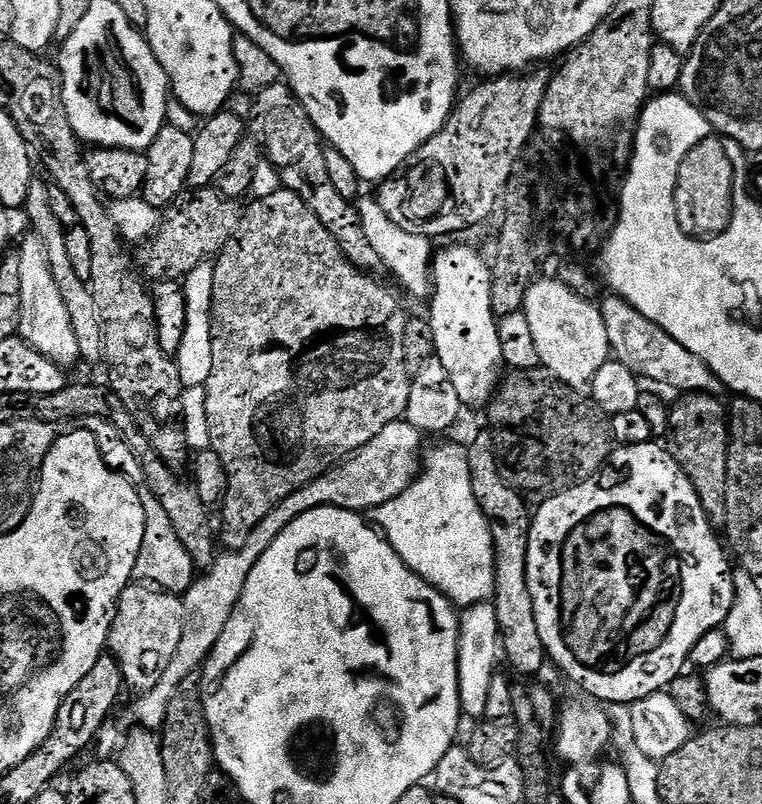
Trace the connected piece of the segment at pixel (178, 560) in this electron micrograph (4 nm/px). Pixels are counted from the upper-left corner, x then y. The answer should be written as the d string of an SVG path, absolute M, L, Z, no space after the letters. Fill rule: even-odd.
M125 458L118 464L118 471L136 485L138 502L142 502L142 510L146 510L146 530L142 534L142 550L138 550L136 555L133 577L137 581L159 588L161 592L183 594L196 579L198 569L190 554L186 554L186 546L182 546L178 533L174 531L174 522L170 522L166 510L162 510L162 502L158 502L158 498L144 480L144 471L137 460Z

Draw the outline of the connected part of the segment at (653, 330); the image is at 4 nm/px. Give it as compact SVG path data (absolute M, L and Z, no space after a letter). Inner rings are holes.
M608 294L604 301L599 301L598 307L602 322L606 322L611 355L626 365L637 378L653 380L654 383L665 384L668 388L677 388L677 393L680 394L706 392L710 396L719 397L725 391L724 383L708 369L702 358L690 354L686 346L674 342L674 338L666 334L666 330L650 322L650 318L638 314L638 310L620 296Z

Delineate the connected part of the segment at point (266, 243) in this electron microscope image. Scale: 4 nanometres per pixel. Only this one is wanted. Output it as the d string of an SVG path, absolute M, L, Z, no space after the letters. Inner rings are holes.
M281 190L270 194L270 198L253 199L249 208L243 209L240 225L234 230L230 242L222 249L214 263L214 290L212 291L212 369L208 383L202 391L206 394L206 418L210 430L211 451L222 458L226 466L228 489L222 507L219 509L218 540L225 549L240 548L246 538L254 534L254 526L278 506L290 494L302 486L314 482L323 472L336 467L341 460L358 451L370 438L378 438L386 426L401 419L407 413L410 398L410 369L404 360L403 330L406 313L400 300L384 284L379 284L375 275L354 267L342 254L338 242L322 222L298 198L298 194Z

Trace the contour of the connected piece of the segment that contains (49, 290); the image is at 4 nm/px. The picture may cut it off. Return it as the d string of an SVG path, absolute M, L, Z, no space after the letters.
M33 234L26 236L20 244L20 249L18 249L20 269L22 270L22 306L20 307L18 335L30 347L38 350L38 354L50 358L50 362L68 370L71 369L71 364L80 364L82 360L77 339L74 338L70 315L66 312L66 305L50 272L50 264L47 261L42 242Z

